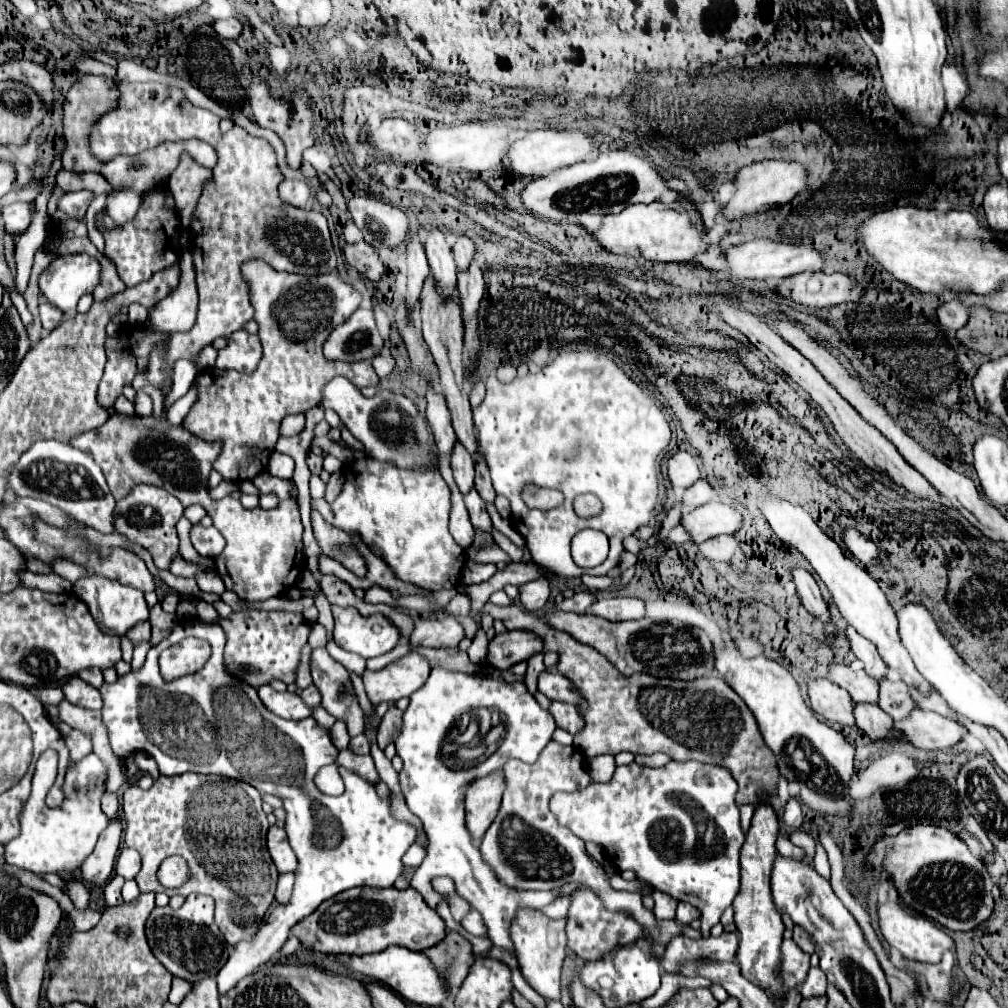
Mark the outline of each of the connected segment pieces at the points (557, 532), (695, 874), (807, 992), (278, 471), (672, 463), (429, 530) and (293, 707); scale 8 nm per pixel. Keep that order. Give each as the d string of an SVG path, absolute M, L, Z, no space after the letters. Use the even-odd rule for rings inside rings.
M597 348L561 350L559 356L537 374L515 378L511 384L501 384L495 376L489 376L485 386L487 396L481 406L473 410L479 446L485 452L487 464L491 468L495 492L509 498L511 502L511 526L525 538L533 560L567 578L591 572L593 576L607 574L619 562L619 556L625 550L621 544L623 538L633 534L639 526L649 524L655 514L659 460L671 440L671 428L661 408ZM527 484L561 490L565 494L563 506L553 510L529 508L521 498L521 492ZM587 492L595 494L603 508L597 516L579 518L573 510L573 498ZM583 528L605 532L611 546L607 560L593 570L579 568L571 558L571 538Z
M671 760L663 768L647 768L631 762L617 766L609 782L591 782L577 792L557 792L549 800L557 822L569 828L581 840L597 842L605 848L607 856L619 870L633 870L637 880L643 880L653 890L661 890L679 902L689 902L701 912L701 936L709 936L709 930L719 922L727 906L741 886L739 852L745 834L739 824L739 808L735 804L737 782L723 766L701 764L695 760L675 762Z
M811 968L805 984L801 986L801 994L803 998L811 998L811 996L821 996L821 968Z
M273 452L271 458L269 458L269 474L277 476L277 478L291 478L293 476L293 458L287 456L287 454L281 454L281 452Z
M675 452L667 460L667 476L673 488L689 488L699 480L701 470L689 452Z
M371 461L363 462L363 472L345 470L347 482L335 502L314 499L311 509L323 514L329 524L349 534L359 534L365 546L387 562L401 582L429 592L455 588L467 556L449 532L449 486L439 472L419 474L399 470L389 462Z
M261 686L257 690L261 702L265 704L267 710L281 718L291 718L291 720L303 720L311 716L311 708L299 698L299 694L291 692L275 692L271 686Z

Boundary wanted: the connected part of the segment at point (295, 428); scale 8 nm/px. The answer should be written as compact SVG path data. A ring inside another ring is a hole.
M299 414L299 418L297 416L287 416L281 422L281 436L293 436L293 434L297 434L299 430L303 430L303 422L305 422L303 414Z

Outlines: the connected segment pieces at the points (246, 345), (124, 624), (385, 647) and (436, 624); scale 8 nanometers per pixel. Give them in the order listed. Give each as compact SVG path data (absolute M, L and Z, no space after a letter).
M237 330L229 336L227 346L217 354L217 368L233 368L239 372L253 372L261 360L261 342L247 330Z
M87 574L73 584L73 592L89 606L101 632L105 632L109 636L123 636L137 622L149 620L149 608L147 608L147 602L143 598L143 592L135 590L131 586L125 586L117 580L99 578L97 574Z
M331 606L335 618L335 642L363 658L373 658L393 650L401 638L397 626L381 616L361 616L355 608Z
M437 616L433 620L415 620L413 632L409 634L411 646L427 648L455 648L465 636L461 624L449 616Z

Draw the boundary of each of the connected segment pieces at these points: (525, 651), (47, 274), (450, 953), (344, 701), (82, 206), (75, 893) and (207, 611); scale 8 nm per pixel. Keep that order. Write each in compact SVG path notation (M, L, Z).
M505 630L501 634L495 634L489 640L487 656L481 662L481 666L507 670L541 650L543 650L543 644L535 634L529 634L525 630L511 630L511 632Z
M87 254L57 256L53 264L39 276L41 294L59 310L73 310L83 294L99 284L101 266Z
M449 928L445 932L445 938L423 954L433 960L433 966L437 966L437 972L441 974L441 980L445 982L445 986L449 986L449 990L463 984L473 964L471 944L457 930Z
M325 648L313 650L311 656L313 684L321 694L323 708L337 720L347 724L349 736L363 732L363 710L353 692L349 670L333 660Z
M79 190L79 192L69 192L61 198L59 202L59 210L63 210L69 218L75 218L75 220L83 220L85 218L85 212L91 204L91 200L95 198L93 192L89 190Z
M67 880L67 882L65 882L65 894L67 894L69 900L73 902L73 906L77 906L79 910L85 910L85 908L87 908L89 890L85 888L83 882L79 882L79 880Z
M203 600L197 602L197 615L205 621L211 623L216 622L217 618L219 617L219 614L217 613L215 608L211 604Z

